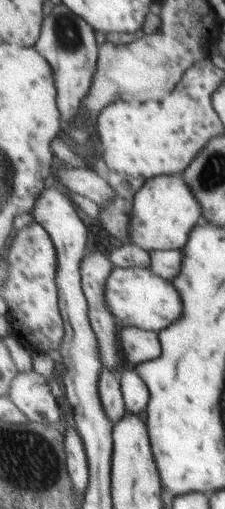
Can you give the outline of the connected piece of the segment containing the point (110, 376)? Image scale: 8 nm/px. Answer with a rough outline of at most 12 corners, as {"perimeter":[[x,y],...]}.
{"perimeter":[[102,369],[99,395],[105,415],[116,424],[127,414],[120,377]]}

